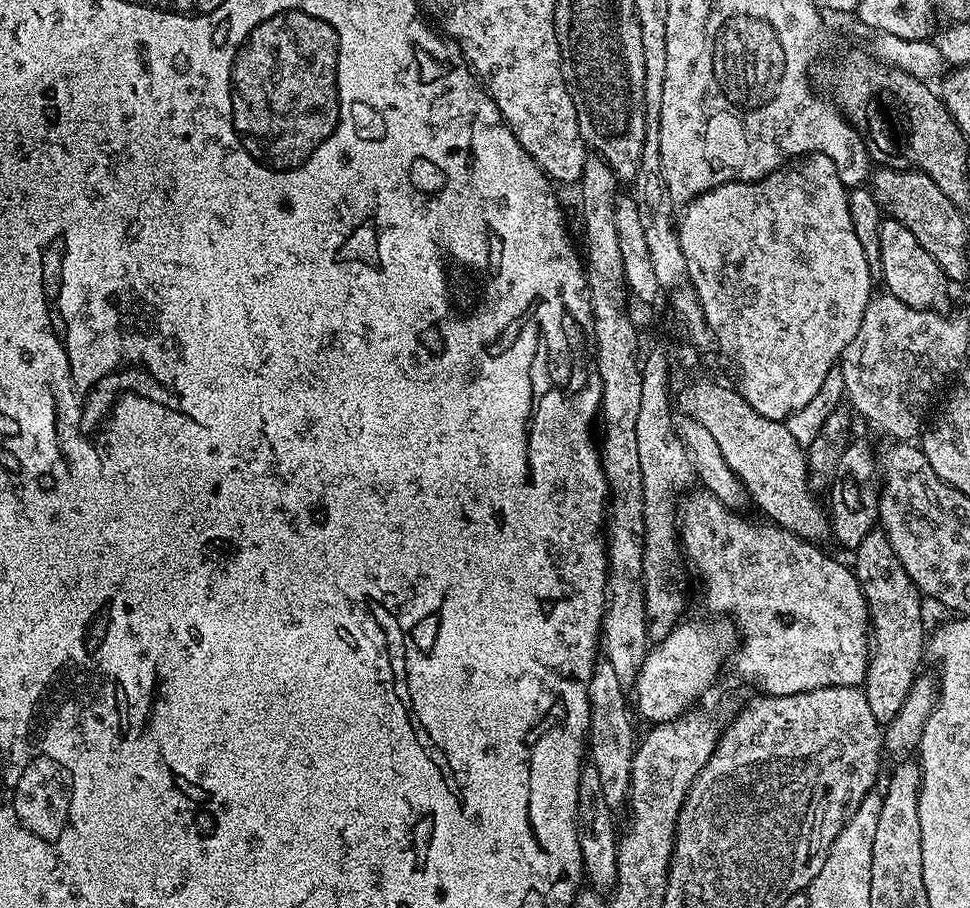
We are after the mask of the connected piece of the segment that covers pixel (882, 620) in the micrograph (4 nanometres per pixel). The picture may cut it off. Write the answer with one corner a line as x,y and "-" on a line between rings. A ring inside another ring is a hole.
875,528
870,534
866,534
859,546
854,550
854,562
852,569
859,580
860,589
866,598
868,608
868,618
870,625
869,652
867,662
867,674
864,676
862,690
866,694
866,702
869,703
874,718
882,726
894,720
898,711
902,708
902,702
906,700
910,686
919,675
919,666
922,658
926,656
926,645
928,641
927,633
924,634
922,624
922,603
923,597
917,590
916,584
906,574
905,567
894,554
893,547
890,546
889,539
886,538
883,529

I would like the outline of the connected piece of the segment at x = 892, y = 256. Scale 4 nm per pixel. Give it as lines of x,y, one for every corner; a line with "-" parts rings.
886,218
880,227
880,241
882,242
882,281
886,286
887,295
898,298
898,302
906,302
911,308
926,308
929,310
940,310
945,306
944,295
948,292
950,281
944,275
944,271
918,246
918,238
902,226
902,222

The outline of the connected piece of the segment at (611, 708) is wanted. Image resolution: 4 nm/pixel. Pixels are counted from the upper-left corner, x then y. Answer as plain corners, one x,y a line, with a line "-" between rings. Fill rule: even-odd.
607,658
601,659
588,683
590,726
586,752
594,770
598,770
602,795
606,797
606,806
610,806
613,810
623,809
627,805
630,794
630,770
638,743
638,732
632,729
633,713
630,711
630,700
629,697
627,700
624,696
627,696
626,690
618,682
618,674
614,674
614,666
610,666

